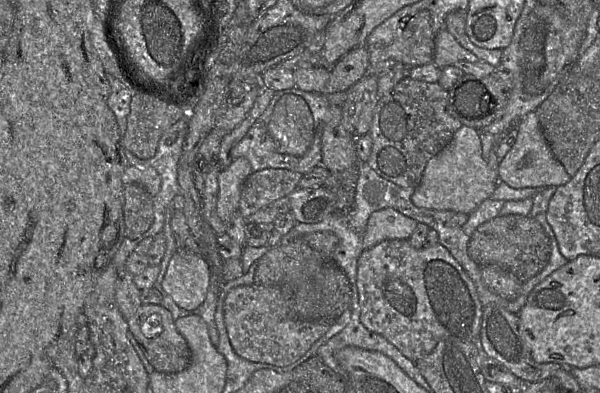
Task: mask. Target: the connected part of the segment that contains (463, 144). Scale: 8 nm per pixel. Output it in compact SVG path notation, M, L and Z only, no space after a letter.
M463 125L456 131L449 144L432 157L423 172L419 185L411 197L412 203L419 208L453 211L471 214L485 199L490 198L498 184L497 171L491 169L482 156L482 144L478 129Z

